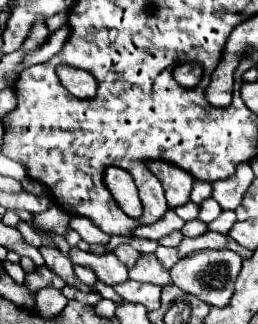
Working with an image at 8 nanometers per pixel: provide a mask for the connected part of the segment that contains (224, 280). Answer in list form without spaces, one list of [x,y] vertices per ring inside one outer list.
[[[200,250],[200,252],[192,252],[192,254],[180,258],[176,262],[176,266],[172,266],[172,270],[170,270],[172,284],[176,284],[178,288],[182,288],[188,294],[194,294],[194,296],[202,298],[210,306],[224,308],[230,302],[232,294],[234,294],[234,282],[238,278],[240,264],[242,264],[242,258],[232,250]]]

